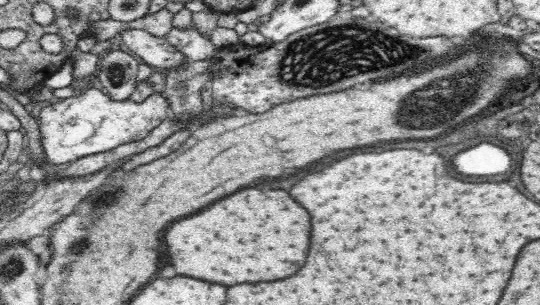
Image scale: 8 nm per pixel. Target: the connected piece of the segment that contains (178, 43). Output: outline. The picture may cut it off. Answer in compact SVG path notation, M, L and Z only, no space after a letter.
M193 24L186 29L172 27L165 34L165 39L190 61L211 59L216 49L210 39L202 35Z

